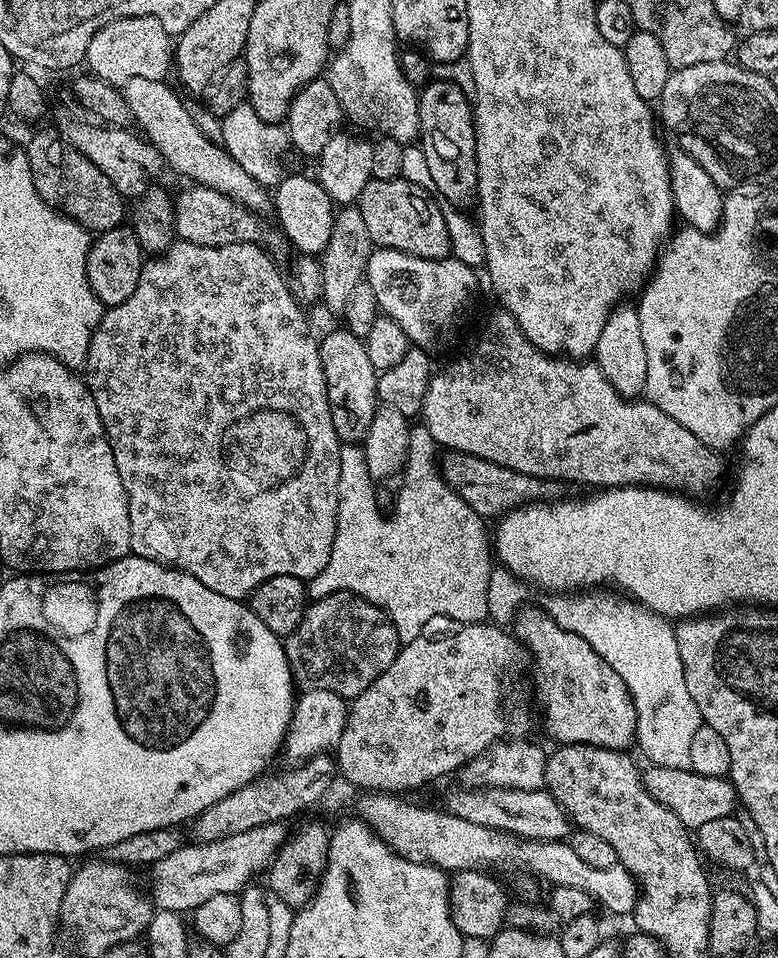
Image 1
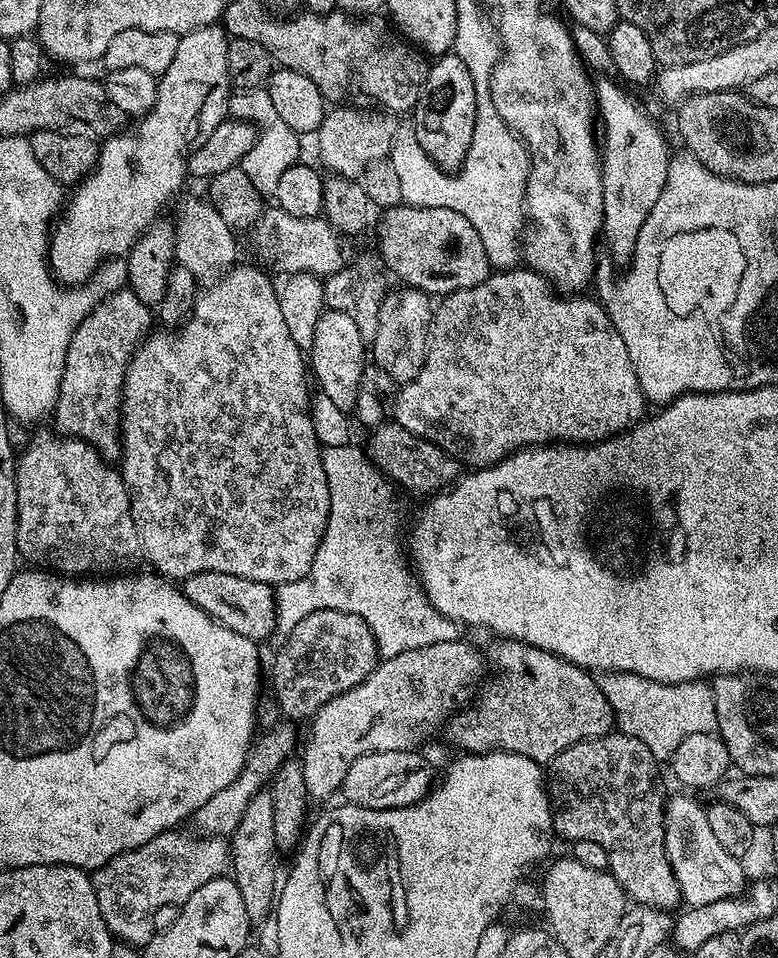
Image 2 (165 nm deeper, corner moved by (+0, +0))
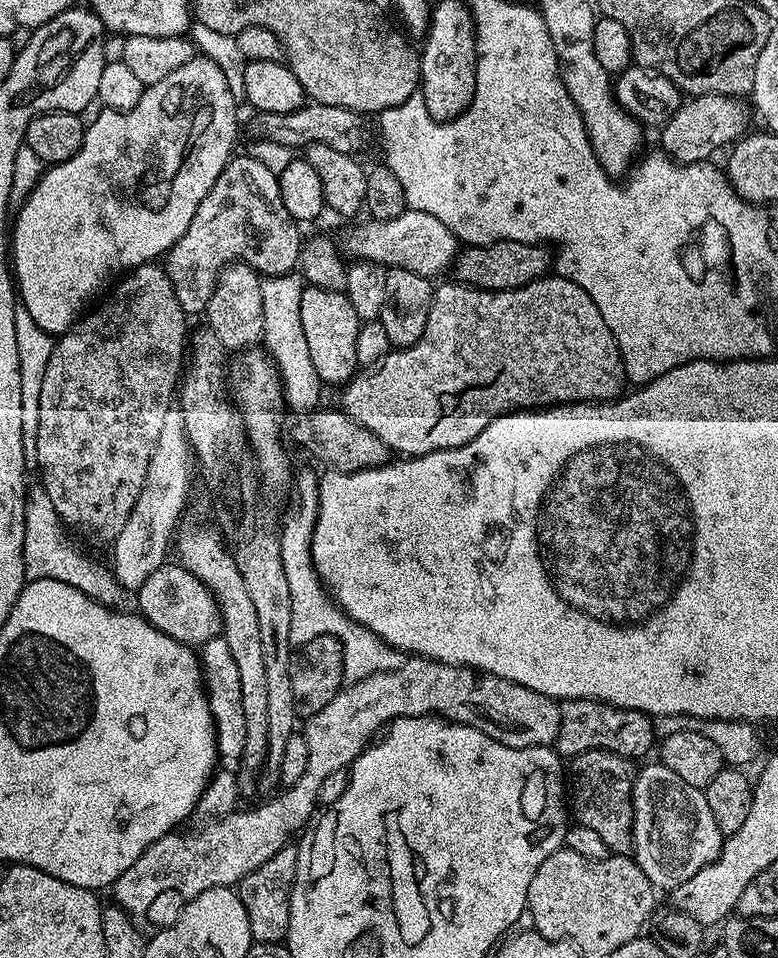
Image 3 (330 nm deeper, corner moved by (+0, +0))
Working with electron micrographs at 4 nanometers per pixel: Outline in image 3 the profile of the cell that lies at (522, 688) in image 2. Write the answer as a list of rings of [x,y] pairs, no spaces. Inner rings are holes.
[[[570,700],[561,707],[560,729],[554,748],[564,758],[599,748],[604,752],[617,752],[619,756],[637,758],[646,755],[651,748],[653,751],[657,740],[653,717],[647,716],[645,712],[616,708],[601,700]]]

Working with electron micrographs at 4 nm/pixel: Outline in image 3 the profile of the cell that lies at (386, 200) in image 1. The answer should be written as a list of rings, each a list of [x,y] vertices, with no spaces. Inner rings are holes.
[[[493,240],[487,246],[464,246],[454,261],[455,279],[471,288],[484,288],[487,292],[514,290],[549,275],[554,256],[547,250],[543,243],[527,244],[525,240]]]

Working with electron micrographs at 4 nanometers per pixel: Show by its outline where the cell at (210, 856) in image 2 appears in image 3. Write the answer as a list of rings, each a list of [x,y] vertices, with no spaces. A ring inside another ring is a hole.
[[[417,655],[405,660],[408,660],[405,664],[397,663],[383,672],[370,674],[370,678],[362,678],[349,686],[341,687],[336,696],[330,698],[330,702],[326,702],[322,710],[318,710],[318,714],[307,717],[305,724],[308,725],[305,728],[303,725],[302,735],[306,738],[306,747],[310,750],[306,762],[308,769],[306,774],[302,774],[302,778],[298,778],[298,782],[287,785],[277,800],[272,800],[261,808],[248,808],[245,812],[233,810],[227,816],[208,822],[205,828],[200,828],[197,832],[188,832],[185,836],[169,834],[158,838],[158,842],[148,847],[142,858],[138,858],[134,866],[130,866],[130,870],[126,870],[126,874],[122,874],[122,878],[118,878],[112,885],[110,892],[111,895],[116,895],[115,903],[119,908],[130,917],[144,918],[154,898],[166,890],[178,890],[183,896],[191,898],[202,894],[202,890],[239,885],[240,880],[246,878],[246,874],[258,870],[262,862],[268,862],[278,850],[291,841],[288,839],[308,819],[311,821],[317,815],[320,804],[318,790],[322,790],[322,781],[334,774],[334,770],[345,770],[352,765],[365,748],[373,743],[374,737],[385,725],[403,716],[437,715],[452,724],[465,724],[474,730],[482,730],[482,734],[515,748],[542,748],[555,745],[556,735],[560,729],[561,705],[546,694],[538,694],[506,678],[491,676],[489,672],[473,671],[465,668],[463,664],[447,664],[441,660],[428,660],[425,656]]]

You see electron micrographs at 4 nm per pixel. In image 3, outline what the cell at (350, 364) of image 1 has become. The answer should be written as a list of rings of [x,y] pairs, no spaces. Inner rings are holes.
[[[305,287],[301,300],[301,320],[310,360],[314,364],[320,381],[325,385],[347,384],[353,376],[357,375],[360,364],[358,330],[362,323],[358,314],[354,314],[354,306],[350,306],[348,295],[345,292]]]

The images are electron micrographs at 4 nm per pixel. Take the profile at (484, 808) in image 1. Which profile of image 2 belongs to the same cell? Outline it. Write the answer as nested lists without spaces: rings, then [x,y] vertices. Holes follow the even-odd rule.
[[[386,750],[385,752],[367,752],[362,754],[346,770],[346,778],[342,785],[342,796],[349,804],[357,804],[359,808],[408,808],[417,804],[421,798],[427,796],[434,787],[432,768],[420,757],[419,751],[403,752],[402,750]]]

